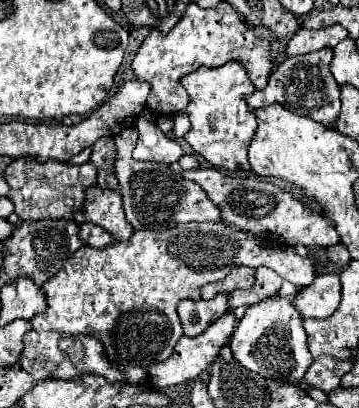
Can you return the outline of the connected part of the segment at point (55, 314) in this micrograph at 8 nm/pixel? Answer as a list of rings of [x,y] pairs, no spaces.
[[[187,222],[161,232],[139,230],[133,232],[129,240],[111,242],[111,246],[107,248],[91,248],[91,246],[79,248],[65,262],[63,270],[59,270],[59,274],[55,274],[49,282],[41,286],[49,306],[41,316],[35,316],[31,324],[37,332],[53,330],[61,334],[91,334],[103,344],[105,354],[111,362],[147,368],[153,362],[163,362],[165,358],[169,358],[173,354],[177,340],[183,336],[181,322],[177,316],[177,304],[185,298],[199,300],[201,298],[199,290],[205,284],[223,280],[235,266],[249,266],[249,268],[269,266],[283,280],[301,288],[313,282],[319,270],[311,254],[303,258],[291,246],[259,240],[251,234],[229,228],[223,222]]]

